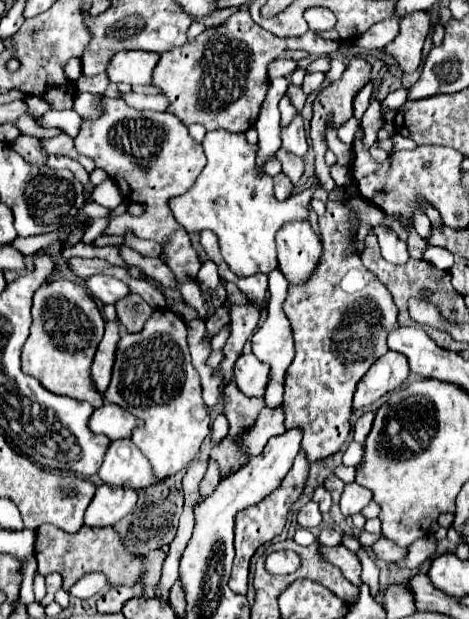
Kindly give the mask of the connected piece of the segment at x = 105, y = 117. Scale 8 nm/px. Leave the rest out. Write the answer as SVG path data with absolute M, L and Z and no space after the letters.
M107 97L105 111L99 119L95 119L95 121L83 119L81 133L75 139L75 149L79 153L91 157L99 169L103 169L111 179L115 179L125 199L145 205L145 213L141 217L113 217L101 235L133 233L135 237L141 237L141 239L155 239L162 247L161 257L167 259L167 267L173 269L175 277L179 281L193 281L201 267L201 261L199 261L197 251L192 247L189 234L175 221L175 217L169 209L169 201L173 197L179 197L181 193L185 193L193 185L193 181L197 179L201 169L205 167L203 147L189 137L187 127L173 113L139 111L139 109L129 107L123 99Z

